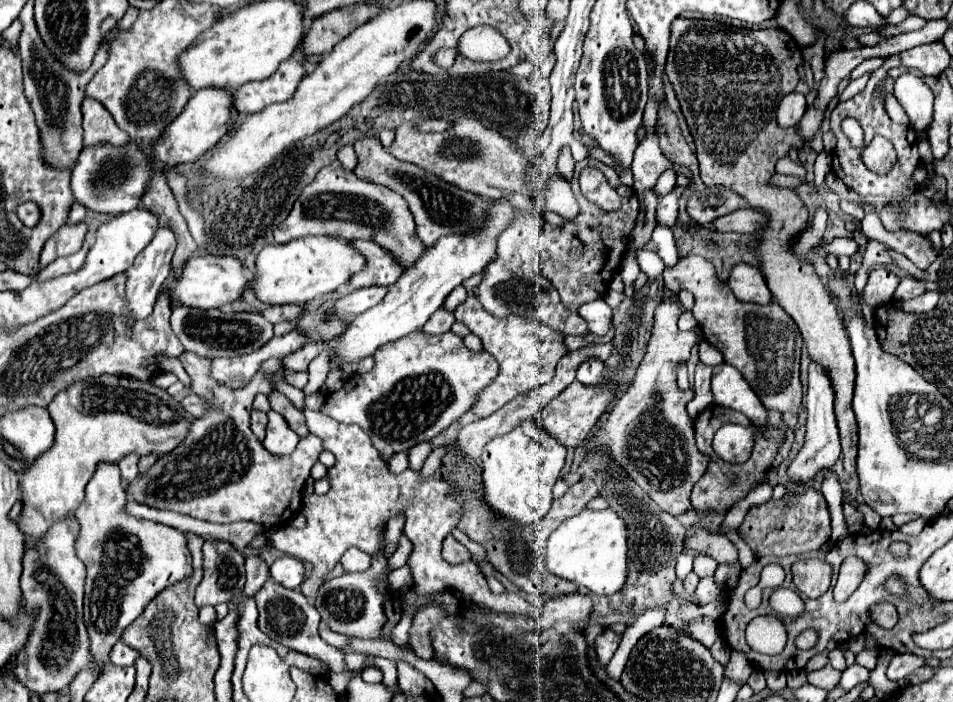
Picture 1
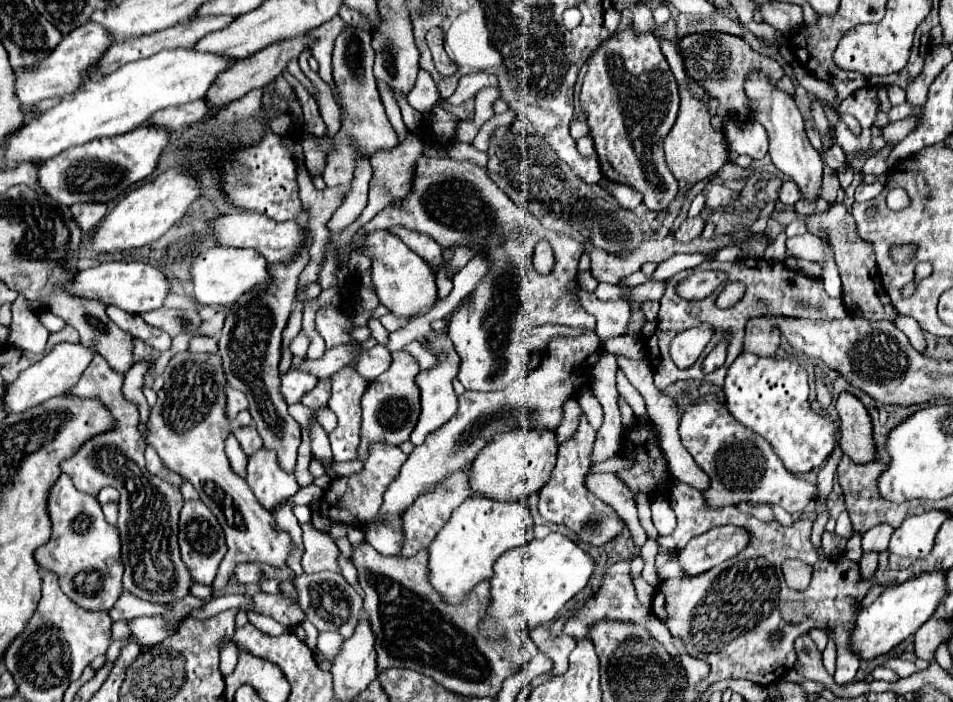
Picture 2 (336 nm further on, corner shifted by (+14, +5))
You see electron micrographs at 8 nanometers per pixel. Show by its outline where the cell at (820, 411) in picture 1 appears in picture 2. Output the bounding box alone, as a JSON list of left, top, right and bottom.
[678,525,750,577]

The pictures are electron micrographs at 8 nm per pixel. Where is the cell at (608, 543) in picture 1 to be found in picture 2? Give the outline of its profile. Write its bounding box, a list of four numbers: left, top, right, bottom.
[480,533,596,639]

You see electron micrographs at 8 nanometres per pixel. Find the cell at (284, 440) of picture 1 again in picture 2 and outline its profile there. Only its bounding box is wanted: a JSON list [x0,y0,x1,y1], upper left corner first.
[246,447,300,509]

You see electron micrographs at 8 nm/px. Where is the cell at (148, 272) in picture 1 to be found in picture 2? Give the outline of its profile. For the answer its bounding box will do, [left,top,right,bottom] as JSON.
[6,343,96,413]

